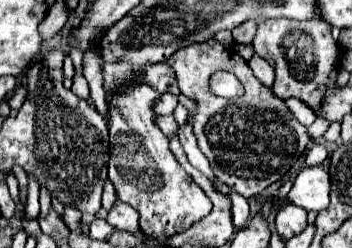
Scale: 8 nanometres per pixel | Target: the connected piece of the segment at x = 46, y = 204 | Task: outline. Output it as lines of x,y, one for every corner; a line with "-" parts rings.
45,185
40,186
40,195
39,195
39,202
40,202
40,215
37,219
42,217
42,215
46,215
50,208
52,207
51,203
51,195
48,191
48,188

